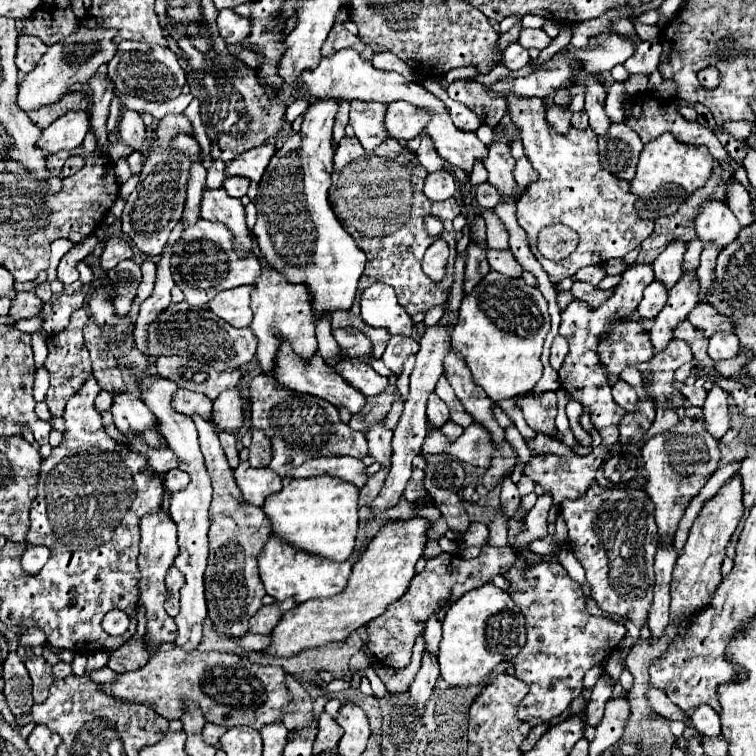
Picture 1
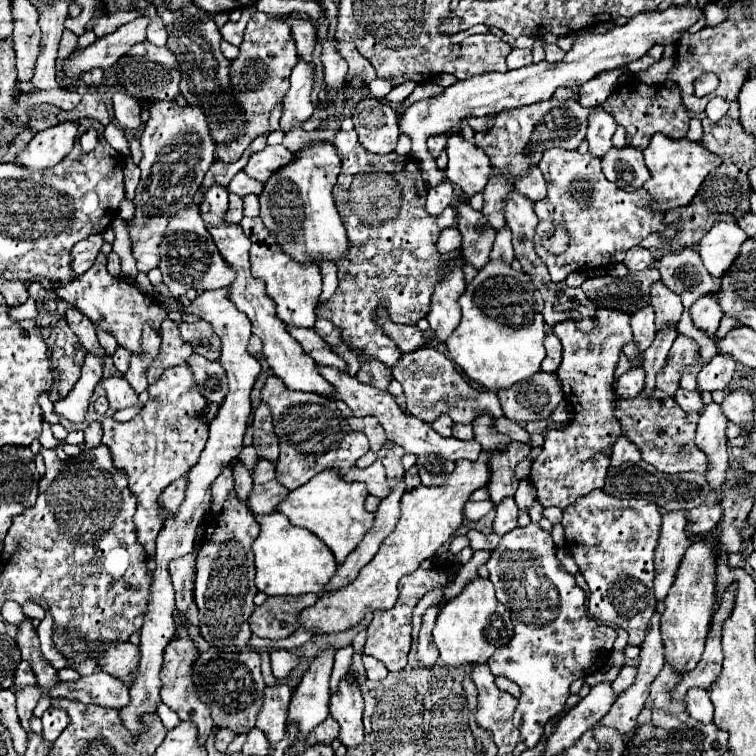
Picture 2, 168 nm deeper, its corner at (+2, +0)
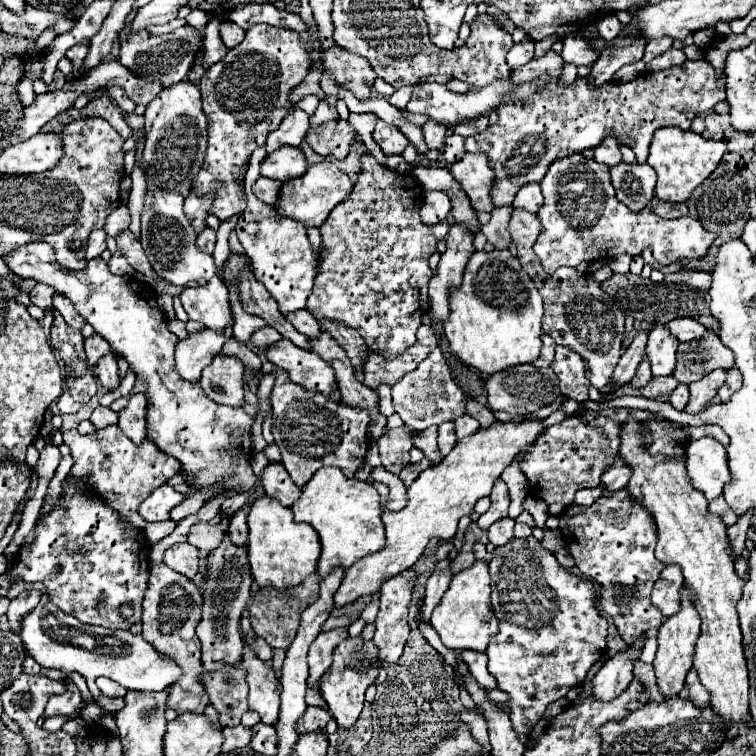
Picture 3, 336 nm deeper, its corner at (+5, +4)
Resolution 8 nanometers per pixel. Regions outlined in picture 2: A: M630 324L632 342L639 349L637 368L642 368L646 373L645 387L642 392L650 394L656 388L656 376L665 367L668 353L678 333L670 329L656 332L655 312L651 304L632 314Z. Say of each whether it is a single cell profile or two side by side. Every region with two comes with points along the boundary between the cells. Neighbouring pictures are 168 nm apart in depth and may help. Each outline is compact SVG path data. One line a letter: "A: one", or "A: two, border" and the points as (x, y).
A: two, border (656, 332), (651, 344), (643, 352), (642, 367)

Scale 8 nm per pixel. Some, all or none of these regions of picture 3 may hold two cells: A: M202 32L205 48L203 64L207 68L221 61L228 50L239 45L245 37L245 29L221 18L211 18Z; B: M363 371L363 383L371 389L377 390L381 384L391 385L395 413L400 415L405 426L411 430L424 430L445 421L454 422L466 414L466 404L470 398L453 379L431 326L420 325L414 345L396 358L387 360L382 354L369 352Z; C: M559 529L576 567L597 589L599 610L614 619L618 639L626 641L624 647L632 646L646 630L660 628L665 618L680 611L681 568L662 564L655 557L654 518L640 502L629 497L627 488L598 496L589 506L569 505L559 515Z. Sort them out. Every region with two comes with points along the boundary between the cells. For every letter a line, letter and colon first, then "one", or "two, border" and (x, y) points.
A: two, border (222, 19), (218, 31), (222, 44), (227, 50)
B: two, border (437, 346), (415, 368), (406, 372), (391, 386)
C: two, border (665, 564), (661, 568), (650, 591), (650, 600), (664, 618)

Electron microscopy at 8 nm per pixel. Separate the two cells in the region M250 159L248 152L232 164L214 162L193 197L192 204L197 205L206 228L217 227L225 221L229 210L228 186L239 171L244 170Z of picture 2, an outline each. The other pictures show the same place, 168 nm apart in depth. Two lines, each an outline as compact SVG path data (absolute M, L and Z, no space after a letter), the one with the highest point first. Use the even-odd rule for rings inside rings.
M244 152L244 155L232 164L220 164L214 162L205 178L198 189L198 193L193 197L192 204L199 206L204 201L205 195L212 185L220 185L220 187L228 188L231 184L231 180L239 171L244 170L247 166L247 162L250 159L248 152Z
M212 185L198 208L206 228L222 225L229 210L228 188Z

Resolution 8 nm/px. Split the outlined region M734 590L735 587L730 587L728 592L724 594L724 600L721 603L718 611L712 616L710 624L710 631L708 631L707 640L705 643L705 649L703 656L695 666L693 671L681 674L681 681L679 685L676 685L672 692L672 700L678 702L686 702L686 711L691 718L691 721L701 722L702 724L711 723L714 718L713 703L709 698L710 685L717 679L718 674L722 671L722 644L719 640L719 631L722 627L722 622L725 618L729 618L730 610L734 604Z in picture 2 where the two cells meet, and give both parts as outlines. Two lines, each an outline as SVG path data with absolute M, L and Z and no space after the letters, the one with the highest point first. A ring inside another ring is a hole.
M730 587L724 594L724 600L718 611L712 616L710 631L708 631L707 640L703 656L695 666L693 671L681 674L681 681L676 685L672 692L672 700L686 702L686 694L689 689L699 687L710 692L710 685L717 679L722 671L722 644L719 640L719 631L725 618L729 618L730 610L734 604L735 587Z
M699 687L689 689L686 694L686 711L691 721L711 723L714 718L714 708L709 692Z

